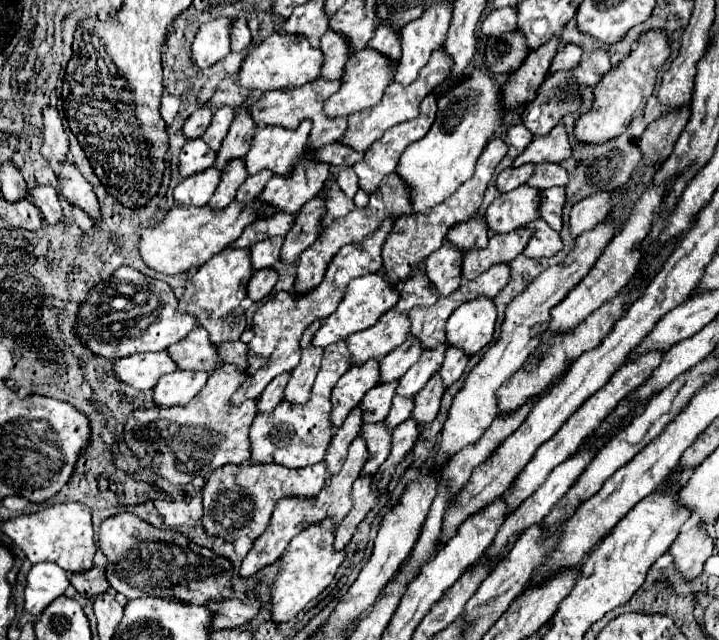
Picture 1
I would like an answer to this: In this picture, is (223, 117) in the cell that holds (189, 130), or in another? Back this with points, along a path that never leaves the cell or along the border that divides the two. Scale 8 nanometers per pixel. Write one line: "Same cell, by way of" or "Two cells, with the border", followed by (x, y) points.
Two cells, with the border (202, 137), (202, 135), (204, 135), (205, 133), (205, 130), (208, 130), (208, 127), (210, 126), (212, 117), (215, 113), (215, 108)

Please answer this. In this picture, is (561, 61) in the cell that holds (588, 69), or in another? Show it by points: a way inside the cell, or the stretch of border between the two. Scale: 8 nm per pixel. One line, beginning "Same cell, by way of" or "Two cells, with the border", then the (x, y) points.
Two cells, with the border (572, 70), (574, 70), (580, 64), (580, 61), (584, 57)

